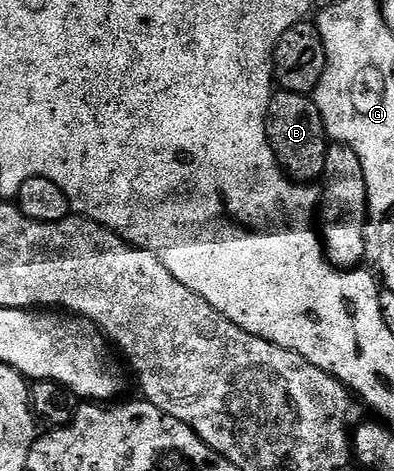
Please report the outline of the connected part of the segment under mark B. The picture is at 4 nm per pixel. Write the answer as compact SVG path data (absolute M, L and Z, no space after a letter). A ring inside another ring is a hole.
M275 91L270 97L266 115L266 133L279 166L291 180L318 182L325 177L328 137L320 110L310 96Z

